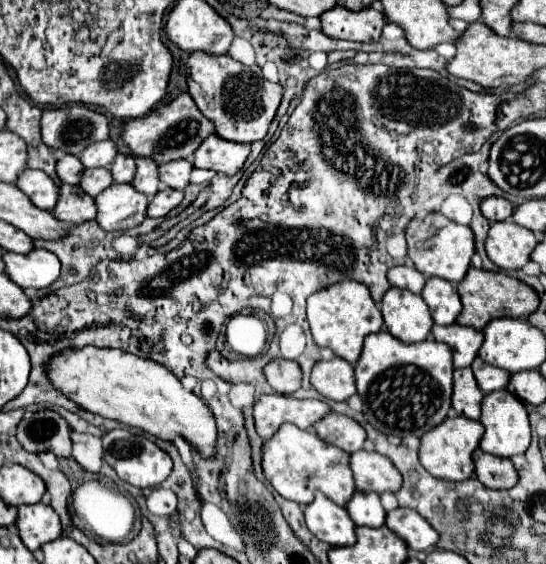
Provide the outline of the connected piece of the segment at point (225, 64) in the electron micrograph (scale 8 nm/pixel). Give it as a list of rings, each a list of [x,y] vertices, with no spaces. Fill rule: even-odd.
[[[202,52],[190,54],[188,62],[188,92],[198,110],[214,124],[214,134],[222,140],[252,144],[266,138],[270,122],[282,100],[282,86],[272,84],[262,76],[260,66],[244,66],[230,56],[210,56]]]

